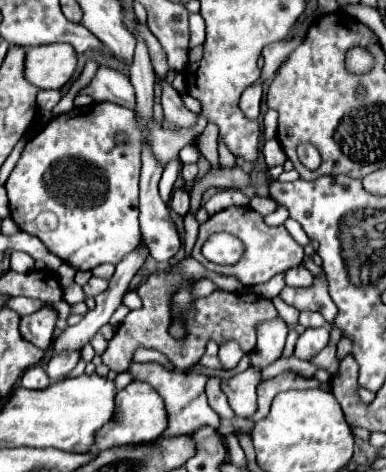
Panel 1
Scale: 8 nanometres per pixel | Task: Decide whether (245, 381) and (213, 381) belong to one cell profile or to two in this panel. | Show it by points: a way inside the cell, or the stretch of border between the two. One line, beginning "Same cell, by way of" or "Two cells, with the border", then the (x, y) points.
Two cells, with the border (223, 380), (222, 390), (225, 392), (225, 395), (227, 396), (230, 408), (234, 410), (234, 414), (236, 415)

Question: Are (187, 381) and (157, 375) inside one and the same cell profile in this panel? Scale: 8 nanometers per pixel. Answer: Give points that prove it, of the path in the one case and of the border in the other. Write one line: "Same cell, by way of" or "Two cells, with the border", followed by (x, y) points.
Same cell, by way of (172, 386)

